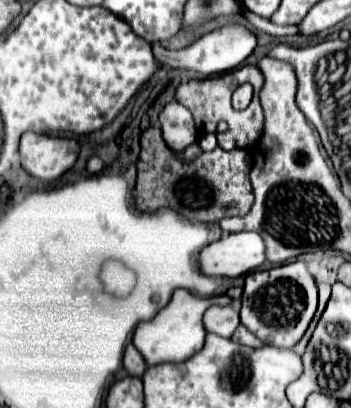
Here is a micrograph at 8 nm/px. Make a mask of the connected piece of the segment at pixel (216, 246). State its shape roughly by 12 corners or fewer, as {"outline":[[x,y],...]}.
{"outline":[[223,233],[199,271],[239,277],[265,261],[259,233]]}

